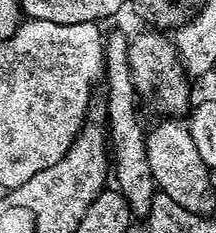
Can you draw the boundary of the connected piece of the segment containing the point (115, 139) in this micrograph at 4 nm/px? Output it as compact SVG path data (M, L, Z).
M121 31L106 34L103 70L105 83L107 79L107 115L105 114L105 119L109 130L114 184L129 203L132 214L137 217L145 217L151 211L157 188L148 165L145 129L141 127L137 117L137 98L139 97L135 90L135 83L131 79L129 51L130 38L128 35L126 36Z

